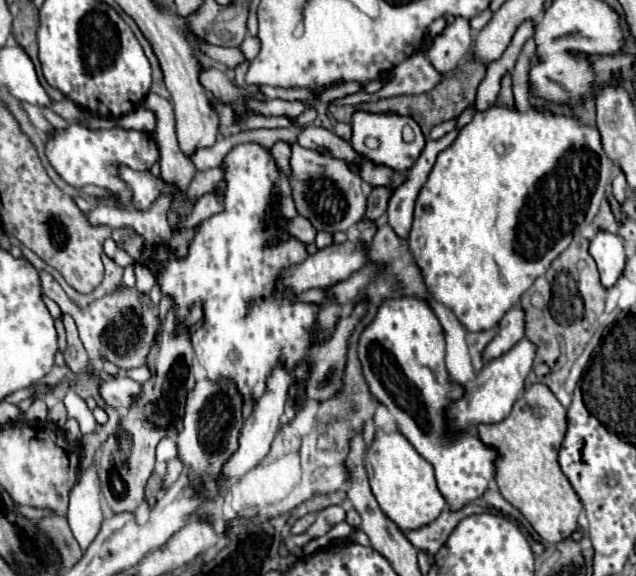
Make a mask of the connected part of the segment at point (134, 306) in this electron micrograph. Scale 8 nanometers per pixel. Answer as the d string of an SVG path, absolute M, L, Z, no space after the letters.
M38 272L40 282L42 282L42 292L56 292L56 302L62 312L70 314L76 320L80 340L88 352L88 358L100 360L108 358L122 370L138 368L144 366L146 354L154 342L156 330L158 330L158 318L154 316L154 310L150 306L150 298L140 294L136 288L118 288L114 294L106 294L100 300L94 300L86 308L78 308L60 288L60 284L48 274L48 272Z

